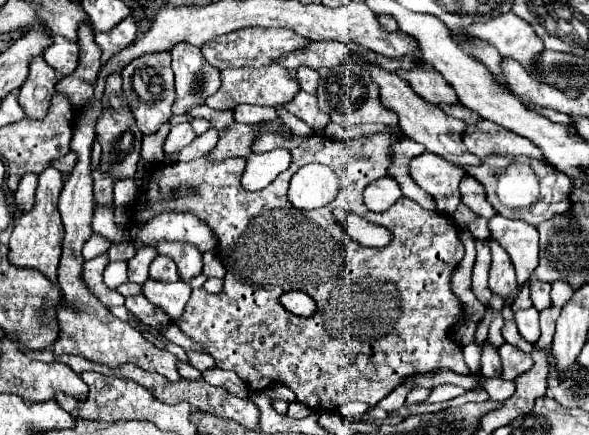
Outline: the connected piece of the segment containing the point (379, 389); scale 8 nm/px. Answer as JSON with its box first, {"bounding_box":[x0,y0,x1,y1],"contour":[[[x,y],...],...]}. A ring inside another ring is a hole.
{"bounding_box":[129,130,469,411],"contour":[[[399,130],[363,135],[347,141],[329,139],[325,135],[297,137],[291,133],[275,135],[263,131],[251,145],[251,151],[265,153],[265,149],[287,149],[291,153],[291,165],[257,193],[241,187],[241,173],[245,169],[243,157],[225,159],[221,163],[201,157],[189,163],[161,165],[149,175],[149,183],[135,205],[135,215],[129,211],[131,219],[143,223],[165,211],[195,213],[215,233],[219,241],[219,257],[227,269],[225,287],[219,295],[209,295],[204,288],[193,290],[177,327],[209,351],[209,355],[215,357],[217,367],[235,371],[247,383],[249,391],[263,391],[271,383],[283,383],[297,395],[299,403],[317,411],[331,411],[349,401],[361,401],[373,407],[411,375],[433,373],[437,369],[451,369],[457,375],[469,375],[461,345],[449,337],[449,331],[463,321],[463,305],[451,291],[451,275],[463,259],[463,245],[457,237],[457,227],[449,217],[437,211],[427,211],[411,199],[401,199],[387,213],[371,213],[373,223],[387,227],[393,233],[389,245],[365,247],[351,239],[343,225],[333,219],[331,205],[313,211],[299,211],[287,199],[293,173],[305,163],[323,163],[339,175],[341,188],[349,193],[347,203],[363,203],[361,191],[371,181],[387,175],[391,163],[389,147],[401,137],[405,136]],[[291,289],[311,295],[317,303],[317,313],[311,317],[295,317],[285,311],[279,297]]]}

